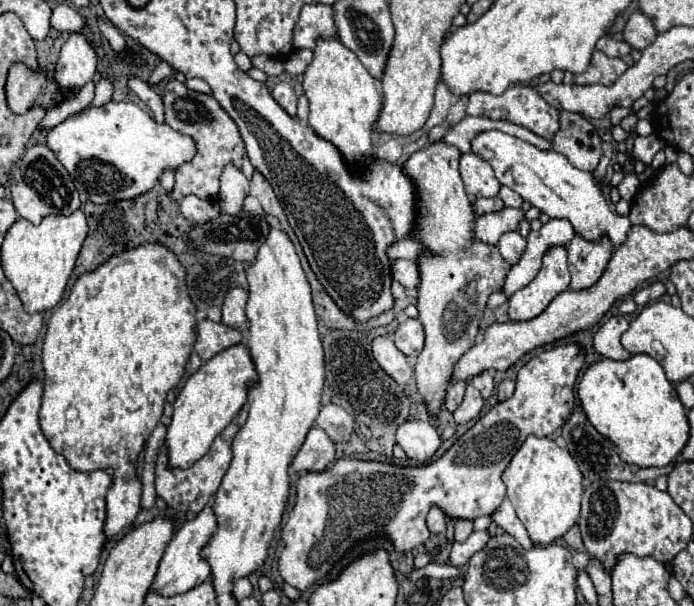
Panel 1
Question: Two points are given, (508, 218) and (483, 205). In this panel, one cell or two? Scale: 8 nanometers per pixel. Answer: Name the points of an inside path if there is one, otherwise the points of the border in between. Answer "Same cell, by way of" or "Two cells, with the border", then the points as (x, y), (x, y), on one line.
Two cells, with the border (477, 217), (481, 215), (486, 215), (487, 213), (496, 213), (497, 211), (502, 211), (506, 207)

